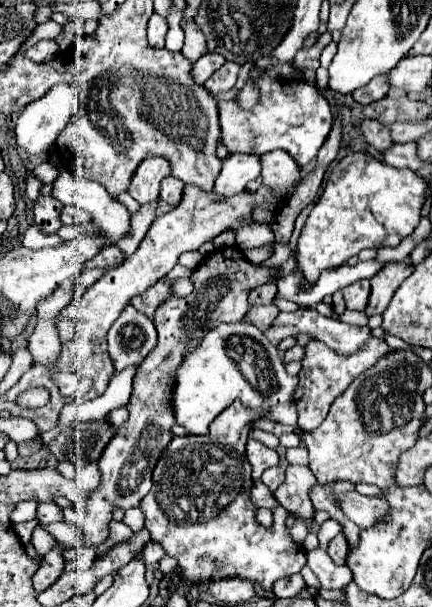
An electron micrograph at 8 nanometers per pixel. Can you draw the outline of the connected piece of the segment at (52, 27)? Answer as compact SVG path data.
M53 20L37 26L31 36L23 43L20 52L26 52L30 47L34 46L42 39L55 39L61 32L63 26Z

